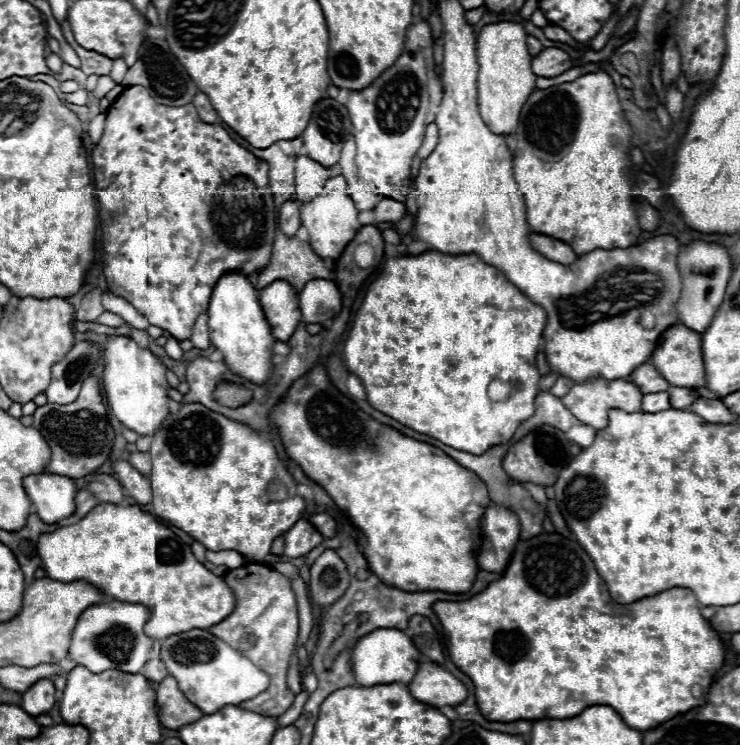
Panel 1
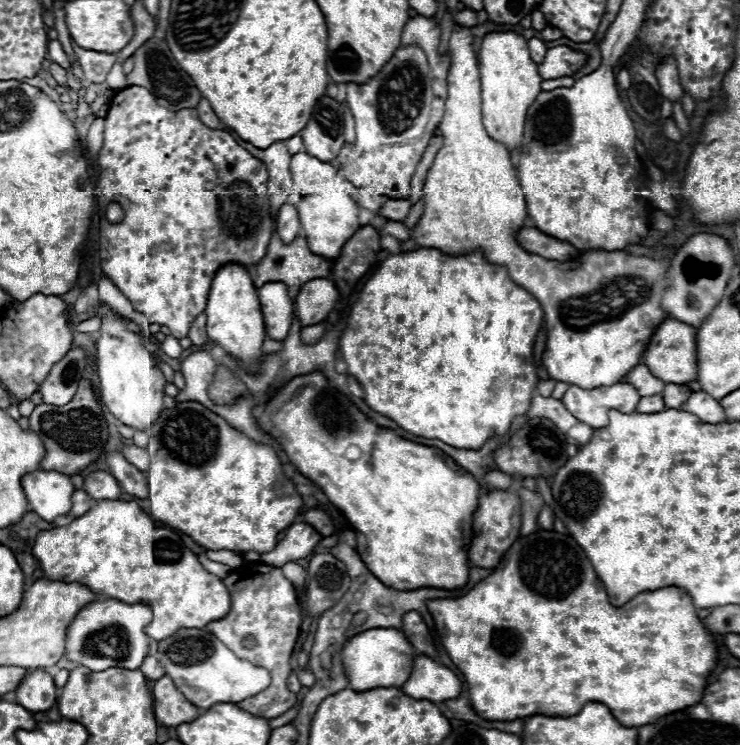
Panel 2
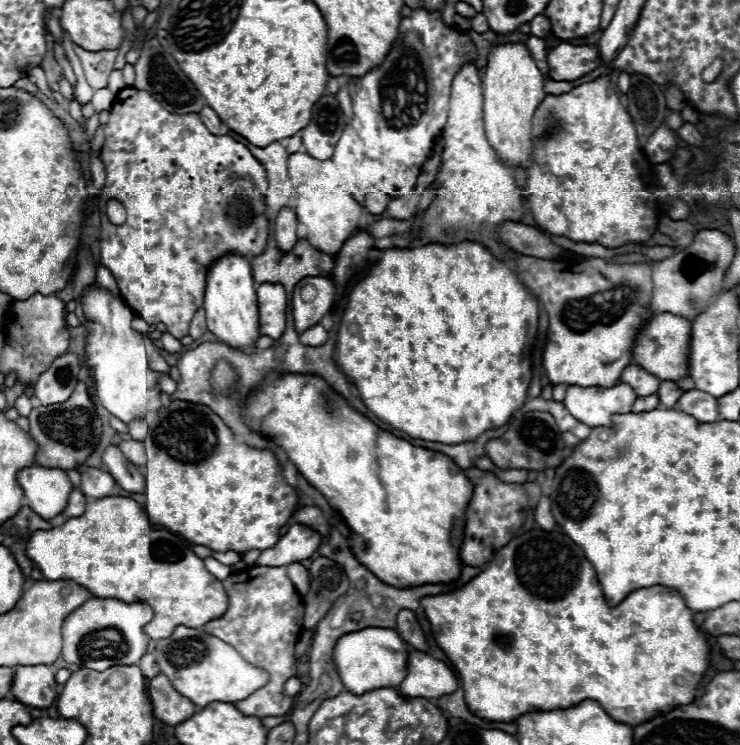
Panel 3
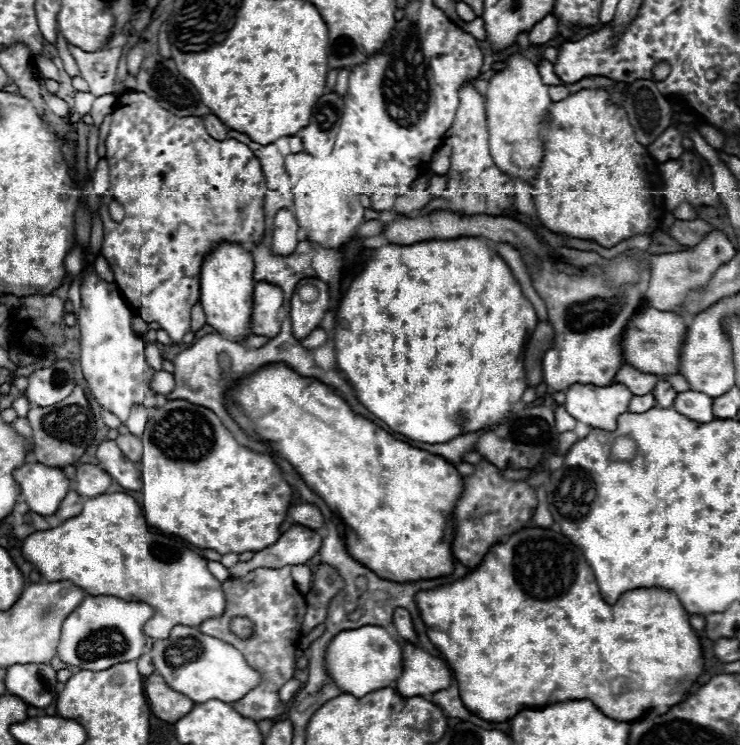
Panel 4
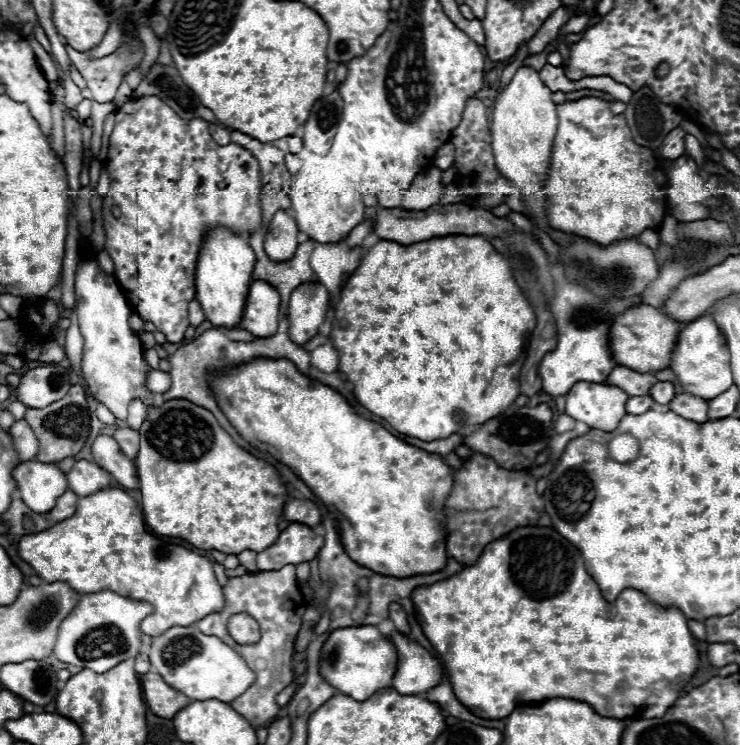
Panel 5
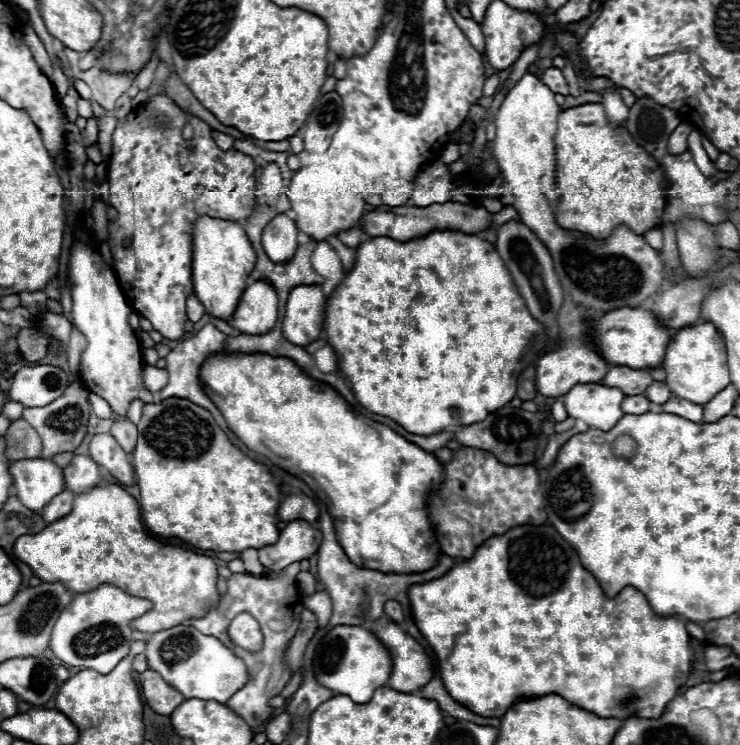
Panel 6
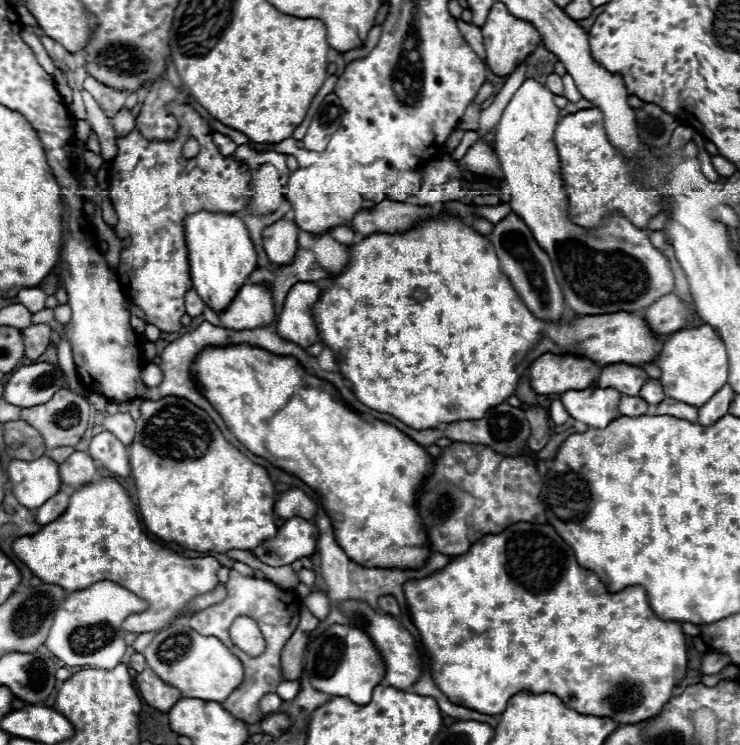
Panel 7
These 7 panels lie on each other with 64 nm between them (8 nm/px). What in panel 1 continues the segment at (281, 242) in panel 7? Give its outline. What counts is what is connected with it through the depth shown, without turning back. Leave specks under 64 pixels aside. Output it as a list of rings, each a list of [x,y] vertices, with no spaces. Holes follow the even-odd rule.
[[[286,202],[278,210],[278,228],[286,236],[294,236],[300,228],[300,208],[298,202]]]

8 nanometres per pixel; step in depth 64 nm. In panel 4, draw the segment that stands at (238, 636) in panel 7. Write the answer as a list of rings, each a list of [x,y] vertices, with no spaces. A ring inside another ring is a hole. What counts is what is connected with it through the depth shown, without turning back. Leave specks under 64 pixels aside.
[[[236,616],[232,622],[230,622],[230,630],[236,634],[236,636],[252,636],[254,634],[254,626],[248,618],[242,618],[242,616]]]

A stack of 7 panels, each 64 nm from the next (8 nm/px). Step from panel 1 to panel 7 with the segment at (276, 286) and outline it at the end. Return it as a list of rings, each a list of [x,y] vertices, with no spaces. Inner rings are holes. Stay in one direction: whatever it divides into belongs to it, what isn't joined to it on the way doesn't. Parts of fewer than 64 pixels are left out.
[[[244,284],[230,306],[222,312],[218,312],[218,318],[222,326],[232,330],[246,330],[270,324],[274,320],[274,306],[272,296],[266,288]]]

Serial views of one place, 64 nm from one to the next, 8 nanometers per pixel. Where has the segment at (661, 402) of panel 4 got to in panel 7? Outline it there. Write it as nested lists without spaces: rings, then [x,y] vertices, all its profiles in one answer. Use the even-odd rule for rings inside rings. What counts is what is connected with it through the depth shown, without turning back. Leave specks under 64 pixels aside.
[[[652,378],[642,386],[642,392],[638,396],[644,398],[648,404],[658,404],[658,402],[662,402],[666,398],[660,382],[658,380],[652,380]]]

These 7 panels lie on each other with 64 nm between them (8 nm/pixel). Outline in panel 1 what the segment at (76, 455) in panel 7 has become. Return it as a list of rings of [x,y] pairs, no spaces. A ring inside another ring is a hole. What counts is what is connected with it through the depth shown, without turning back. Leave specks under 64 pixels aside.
[[[98,474],[88,486],[86,486],[100,502],[112,502],[120,504],[124,500],[124,490],[122,484],[110,476],[110,474]]]

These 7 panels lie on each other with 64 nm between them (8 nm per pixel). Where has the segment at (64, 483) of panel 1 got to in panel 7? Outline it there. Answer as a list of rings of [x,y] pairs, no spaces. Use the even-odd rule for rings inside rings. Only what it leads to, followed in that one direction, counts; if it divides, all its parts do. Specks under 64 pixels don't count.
[[[48,456],[36,458],[32,462],[12,458],[6,466],[6,474],[12,484],[14,498],[30,510],[36,510],[50,500],[62,484],[58,464]]]

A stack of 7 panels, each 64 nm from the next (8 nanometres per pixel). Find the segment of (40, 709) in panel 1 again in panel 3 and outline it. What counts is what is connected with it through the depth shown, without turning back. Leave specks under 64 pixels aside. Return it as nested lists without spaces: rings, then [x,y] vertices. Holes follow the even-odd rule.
[[[18,666],[10,686],[12,696],[32,708],[48,708],[56,692],[56,678],[50,666]]]

